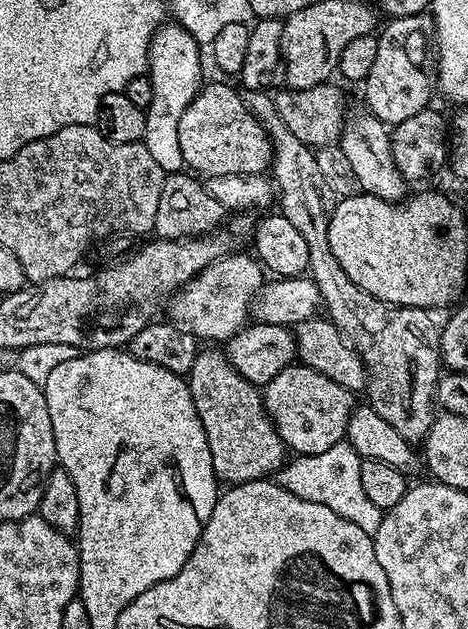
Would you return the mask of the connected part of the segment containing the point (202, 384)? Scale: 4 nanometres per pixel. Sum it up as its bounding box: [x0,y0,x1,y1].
[188,348,288,486]

